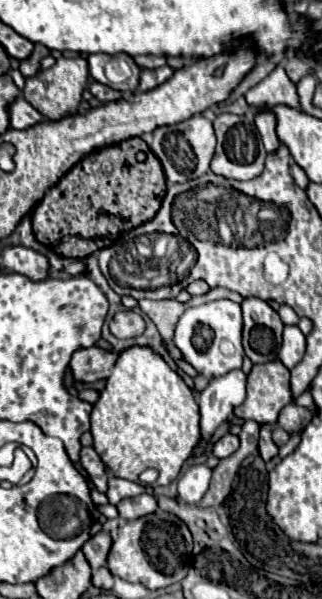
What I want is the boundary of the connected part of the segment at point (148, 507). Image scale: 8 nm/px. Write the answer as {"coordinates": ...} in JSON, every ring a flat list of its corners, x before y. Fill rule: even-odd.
{"coordinates":[[143,493,135,499,121,501,117,507,119,507,119,515,123,519,139,519,139,517,145,517,145,515,157,511,157,499,153,495]]}

